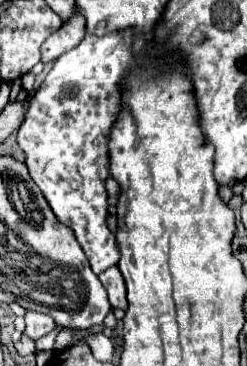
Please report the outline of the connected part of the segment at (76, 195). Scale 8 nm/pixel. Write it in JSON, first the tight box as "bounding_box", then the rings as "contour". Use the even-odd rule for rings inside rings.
{"bounding_box":[18,31,134,275],"contour":[[[116,31],[104,37],[86,35],[84,41],[74,47],[72,51],[64,53],[54,61],[54,67],[42,81],[42,87],[32,93],[30,107],[24,115],[24,121],[18,129],[18,145],[24,151],[26,165],[30,177],[44,193],[48,205],[56,213],[56,217],[74,229],[80,247],[84,249],[90,267],[96,275],[106,271],[108,267],[118,263],[118,245],[114,241],[114,233],[106,227],[108,215],[108,195],[104,189],[104,179],[108,179],[106,159],[108,159],[108,133],[110,125],[114,123],[118,103],[120,103],[120,83],[132,69],[134,55],[132,55],[132,31]]]}

